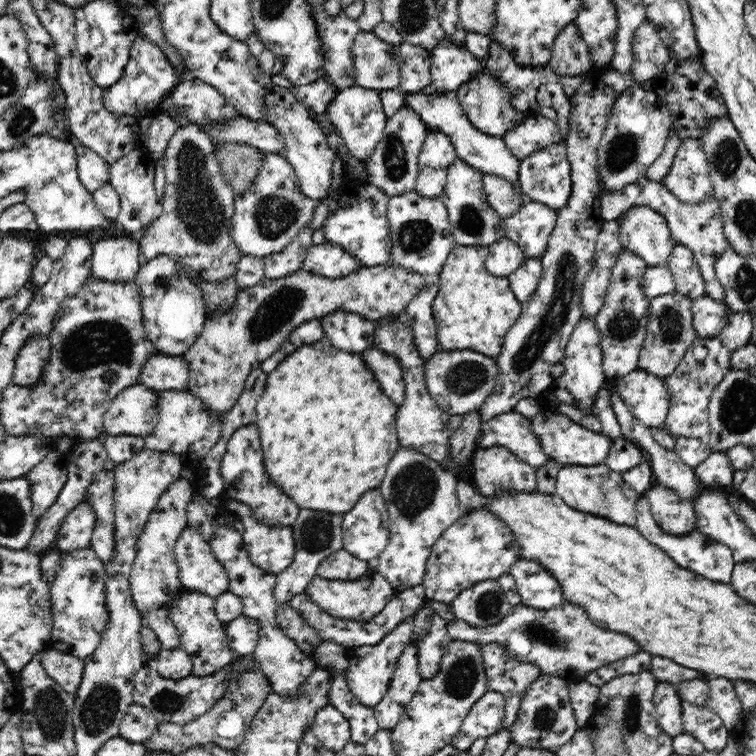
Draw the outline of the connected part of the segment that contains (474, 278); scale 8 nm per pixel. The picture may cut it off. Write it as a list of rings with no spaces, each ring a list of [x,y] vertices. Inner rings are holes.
[[[459,246],[450,252],[437,276],[438,294],[432,303],[437,341],[442,351],[472,350],[496,358],[504,337],[519,320],[522,305],[512,292],[509,277],[492,276],[485,267],[486,246]]]

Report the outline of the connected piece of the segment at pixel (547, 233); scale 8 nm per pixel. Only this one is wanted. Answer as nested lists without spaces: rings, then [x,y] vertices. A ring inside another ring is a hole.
[[[526,200],[515,216],[503,220],[505,237],[524,252],[525,259],[541,259],[557,224],[557,216],[546,204]]]

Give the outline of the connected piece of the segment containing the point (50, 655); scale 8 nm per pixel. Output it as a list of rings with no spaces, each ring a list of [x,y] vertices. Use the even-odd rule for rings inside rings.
[[[46,648],[41,664],[45,672],[70,695],[76,695],[80,687],[84,664],[83,659],[64,654],[54,648]]]

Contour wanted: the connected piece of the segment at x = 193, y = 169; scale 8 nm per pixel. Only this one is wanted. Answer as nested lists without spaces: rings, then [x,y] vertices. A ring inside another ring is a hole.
[[[178,111],[174,112],[172,118],[179,127],[168,141],[163,154],[166,186],[164,198],[160,203],[161,216],[143,229],[143,236],[140,240],[141,260],[146,262],[165,255],[180,260],[181,264],[196,271],[201,281],[219,282],[235,274],[238,261],[243,257],[231,236],[231,219],[235,212],[236,194],[222,178],[214,151],[214,142],[210,140],[210,137],[199,126],[179,116]]]

